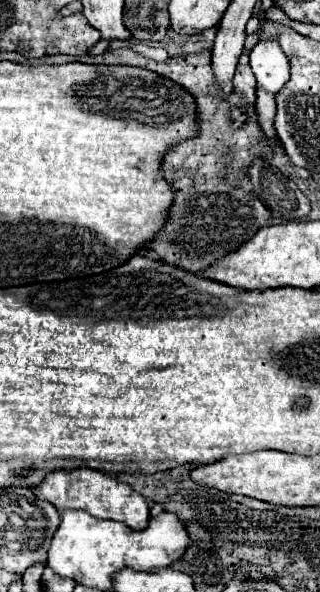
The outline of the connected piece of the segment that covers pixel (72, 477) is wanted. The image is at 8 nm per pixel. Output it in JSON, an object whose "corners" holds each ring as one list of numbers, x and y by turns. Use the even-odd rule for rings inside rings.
{"corners":[[79,466,75,470,55,470,49,472,45,476,45,480,33,488,33,494,41,500,51,502,59,512,63,510,85,510,91,516,97,516,101,520,121,520,123,524,127,524,133,530,143,530,149,522,149,504,147,500,131,490,131,486,127,486,125,482,115,480,113,476,99,472,99,470,91,470,87,466]]}

